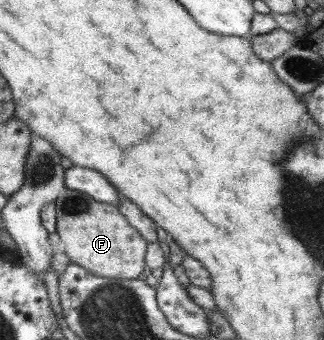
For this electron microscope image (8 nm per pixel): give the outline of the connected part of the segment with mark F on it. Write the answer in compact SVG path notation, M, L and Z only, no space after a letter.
M65 189L54 201L55 207L55 233L64 243L64 254L76 265L83 267L92 275L102 278L136 279L140 275L145 263L143 257L146 241L138 234L136 229L118 212L117 207L106 203L93 201L88 195L78 191Z

